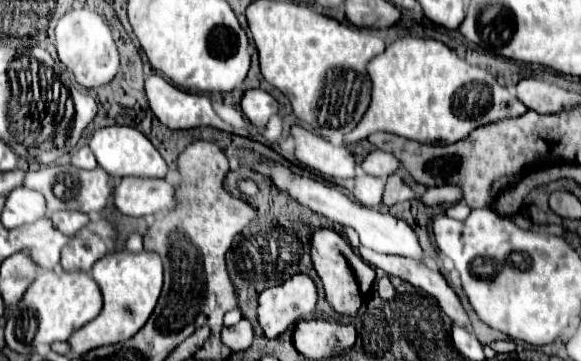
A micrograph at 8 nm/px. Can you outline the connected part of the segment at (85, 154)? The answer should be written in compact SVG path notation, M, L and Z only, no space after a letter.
M89 146L79 148L79 150L71 156L71 164L77 166L77 168L83 168L83 170L93 170L93 168L97 168L97 160L95 160L93 152L89 150Z

